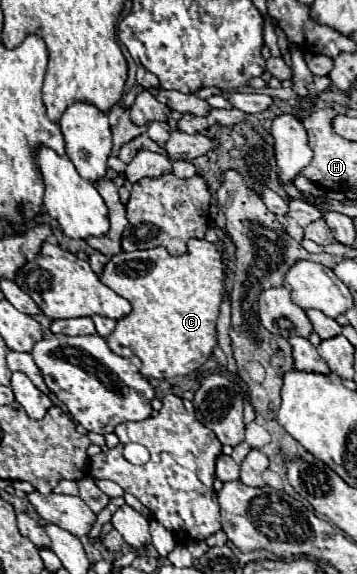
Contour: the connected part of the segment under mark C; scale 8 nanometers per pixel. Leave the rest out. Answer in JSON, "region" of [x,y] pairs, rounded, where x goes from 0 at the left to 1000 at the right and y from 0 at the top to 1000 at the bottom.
{"region":[[[538,415],[527,422],[527,439],[510,446],[482,446],[459,429],[336,439],[308,449],[280,488],[370,530],[370,544],[331,557],[325,575],[297,589],[297,596],[319,617],[347,620],[353,613],[370,613],[387,620],[398,627],[392,648],[409,659],[482,659],[532,652],[594,620],[594,606],[605,603],[605,557],[627,523],[627,460],[622,439],[605,425]]]}

